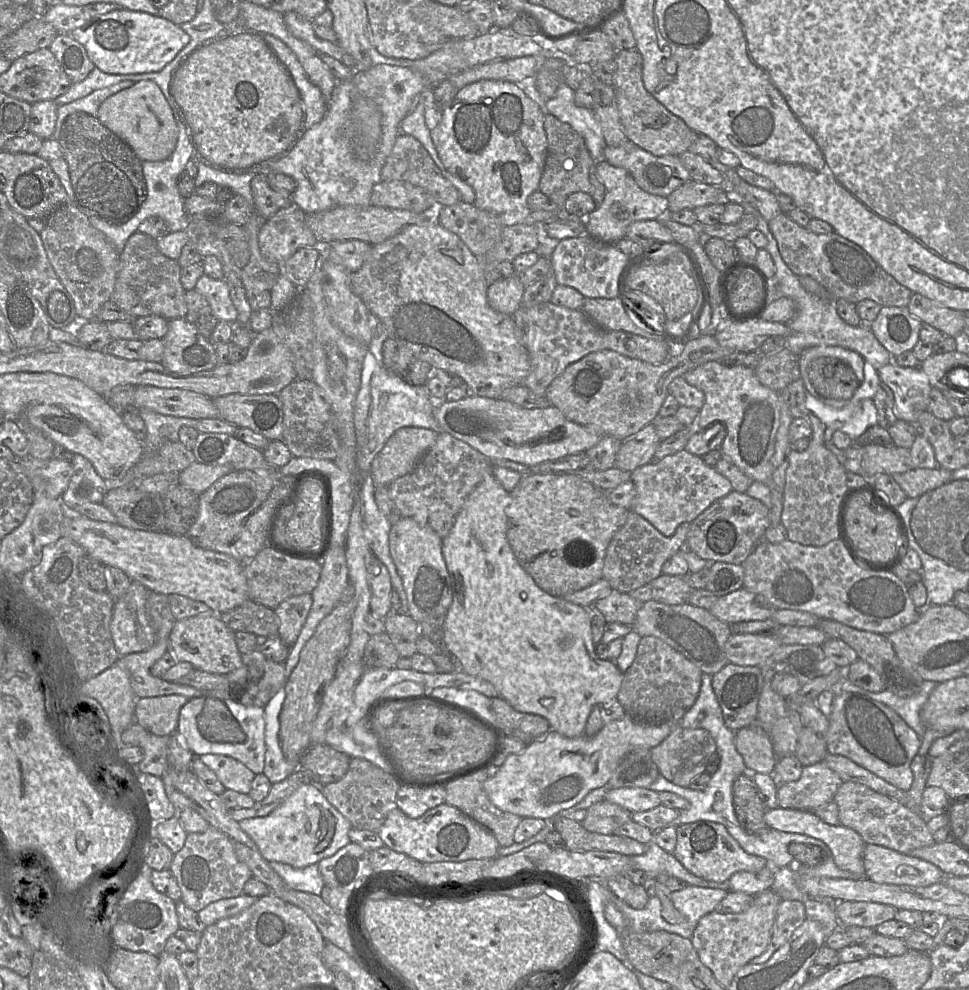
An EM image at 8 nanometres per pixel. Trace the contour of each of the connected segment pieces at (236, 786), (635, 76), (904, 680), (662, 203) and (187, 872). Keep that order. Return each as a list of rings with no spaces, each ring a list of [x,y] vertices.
[[[204,754],[200,760],[218,777],[225,789],[249,794],[255,774],[240,761],[224,755]]]
[[[637,49],[616,51],[614,60],[617,71],[613,88],[627,139],[656,156],[679,156],[688,151],[696,141],[698,133],[689,128],[681,118],[672,114],[646,90],[642,77],[643,58],[640,52]]]
[[[820,619],[816,625],[830,639],[840,639],[853,648],[858,658],[871,665],[881,676],[886,685],[886,690],[899,697],[910,697],[916,694],[924,681],[918,674],[905,668],[897,657],[891,642],[885,635],[870,631],[859,630],[831,619]]]
[[[602,159],[595,162],[595,172],[605,186],[602,203],[586,218],[586,234],[603,242],[617,242],[625,238],[628,226],[635,221],[661,219],[668,213],[667,197],[642,190],[631,174],[623,168],[612,166]]]
[[[210,827],[203,833],[188,833],[183,848],[174,854],[170,871],[175,876],[182,892],[181,900],[190,909],[199,912],[212,902],[234,898],[243,894],[245,883],[253,877],[249,867],[241,862],[229,838],[216,828]]]

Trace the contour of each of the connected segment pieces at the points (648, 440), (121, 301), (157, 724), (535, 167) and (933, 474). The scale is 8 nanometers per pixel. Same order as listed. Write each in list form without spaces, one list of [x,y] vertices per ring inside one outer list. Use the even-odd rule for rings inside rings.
[[[654,424],[646,425],[637,433],[622,440],[616,455],[615,468],[632,472],[652,462],[660,442]]]
[[[136,231],[129,237],[120,254],[110,300],[135,318],[150,315],[167,320],[185,317],[188,309],[184,299],[186,291],[181,283],[181,268],[177,260],[159,251],[156,239]]]
[[[182,695],[137,698],[135,722],[157,736],[176,733],[181,708],[189,699]]]
[[[480,80],[457,92],[452,102],[444,109],[441,122],[432,129],[431,136],[445,168],[473,189],[474,205],[500,215],[526,209],[529,195],[539,191],[547,156],[545,115],[545,110],[525,93],[522,84],[503,80]]]
[[[938,466],[933,469],[913,468],[892,476],[909,498],[919,498],[924,493],[950,482],[952,472]]]

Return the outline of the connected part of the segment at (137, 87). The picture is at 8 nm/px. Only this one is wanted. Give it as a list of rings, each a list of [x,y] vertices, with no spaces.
[[[140,80],[108,98],[99,106],[97,119],[124,140],[141,161],[168,159],[178,140],[178,126],[173,111],[159,86],[151,80]]]

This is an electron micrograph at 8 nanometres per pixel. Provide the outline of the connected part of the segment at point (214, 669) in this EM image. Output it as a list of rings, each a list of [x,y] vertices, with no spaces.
[[[217,614],[176,620],[169,637],[169,649],[178,662],[189,662],[195,669],[214,674],[228,674],[242,665],[235,632],[228,628]]]

